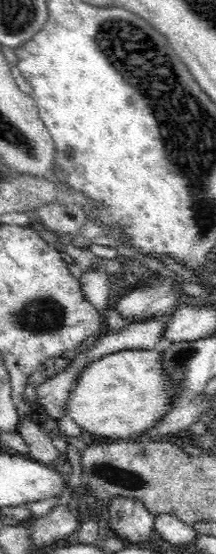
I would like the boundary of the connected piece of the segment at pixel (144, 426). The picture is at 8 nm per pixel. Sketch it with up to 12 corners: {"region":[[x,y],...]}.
{"region":[[161,347],[89,363],[65,415],[139,439],[173,409]]}

